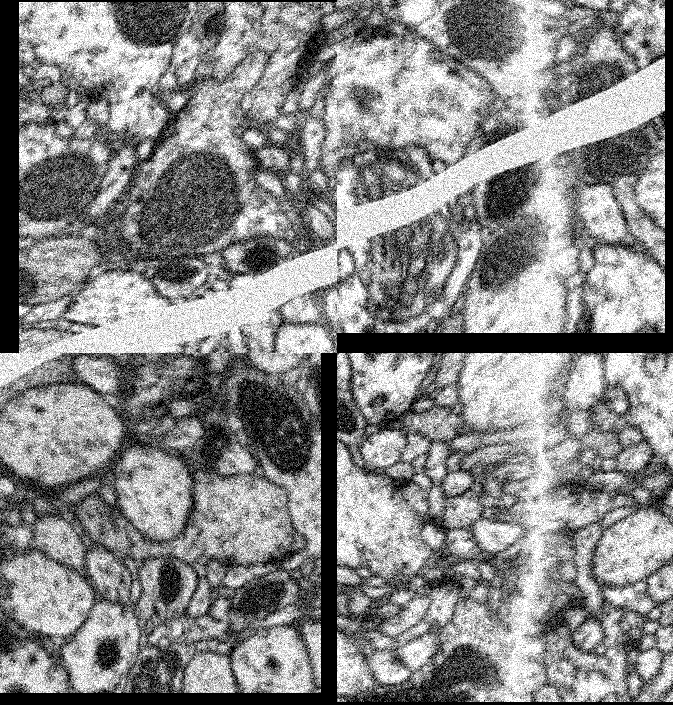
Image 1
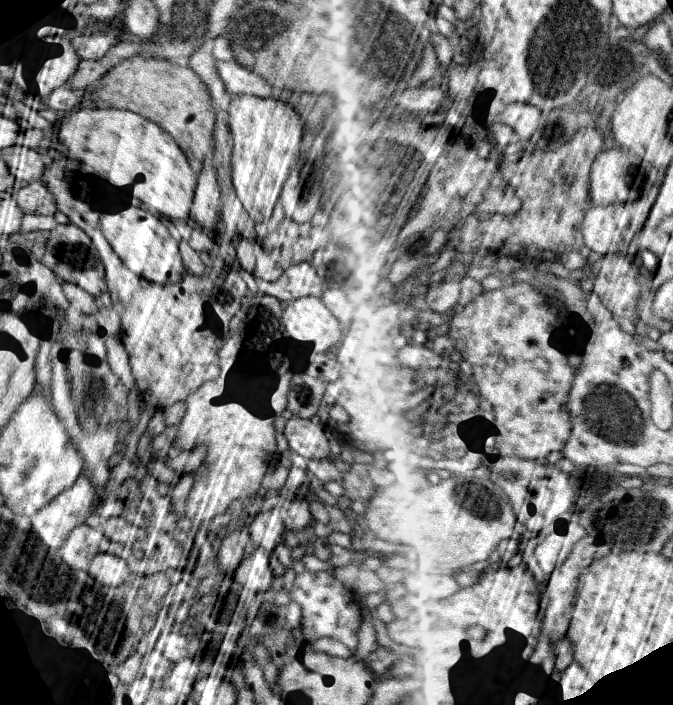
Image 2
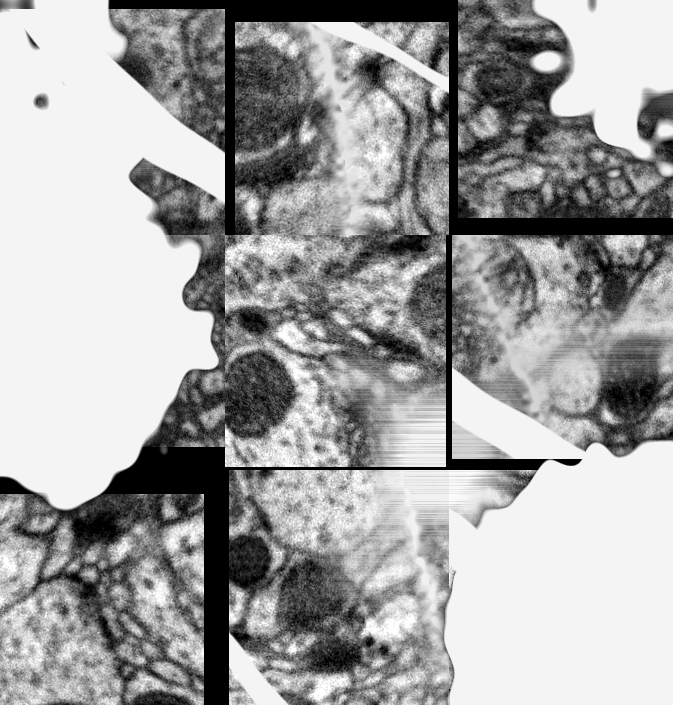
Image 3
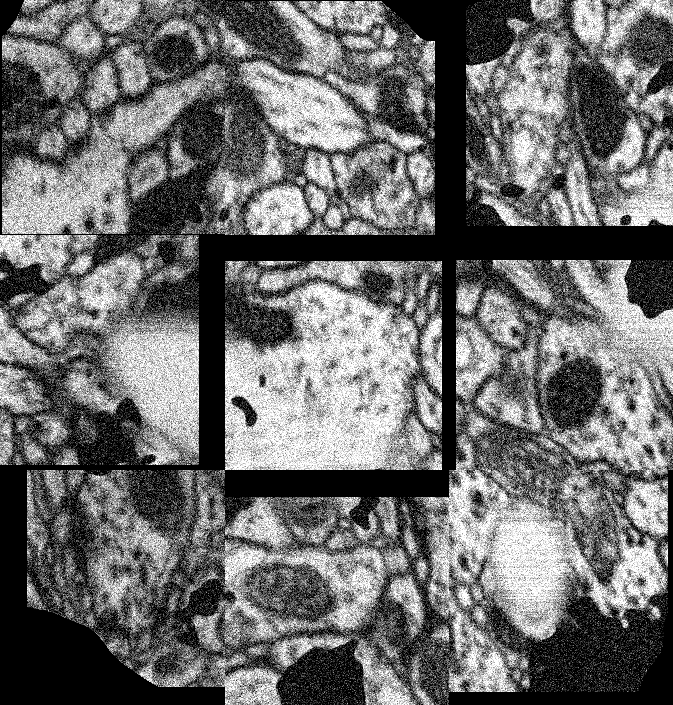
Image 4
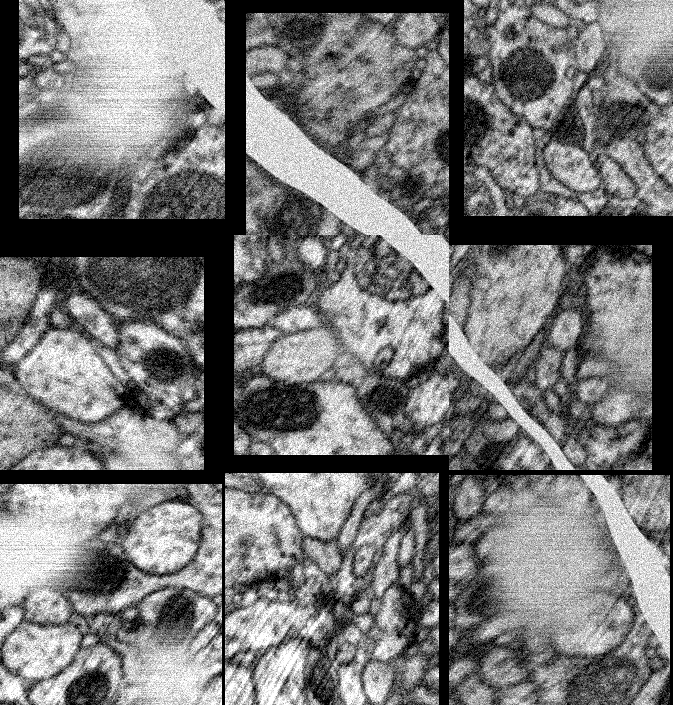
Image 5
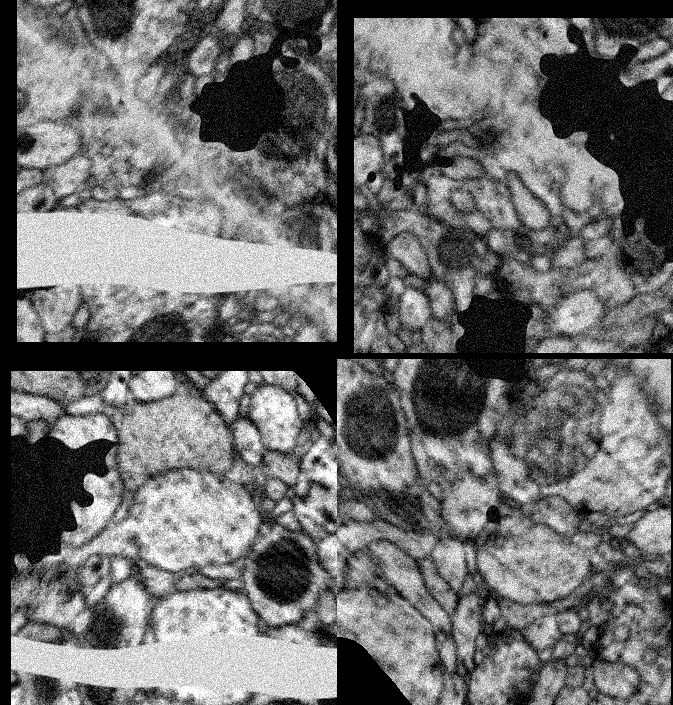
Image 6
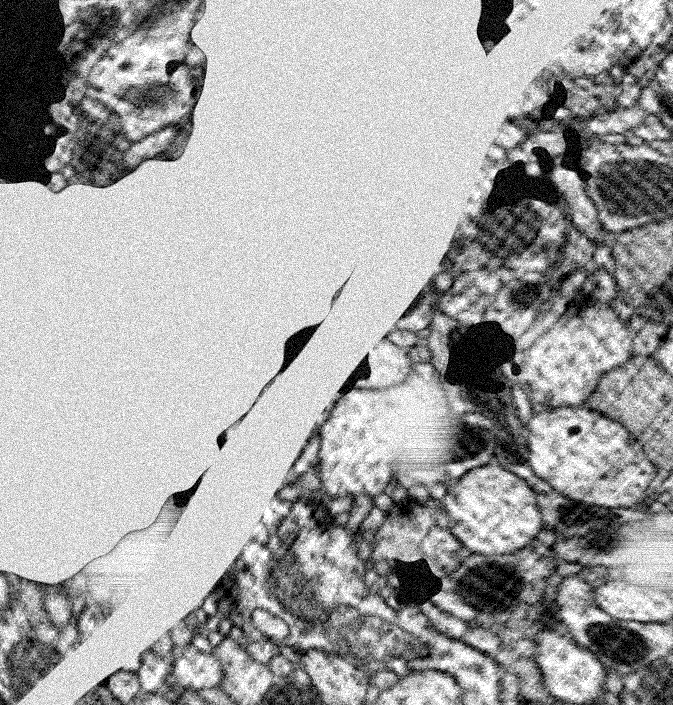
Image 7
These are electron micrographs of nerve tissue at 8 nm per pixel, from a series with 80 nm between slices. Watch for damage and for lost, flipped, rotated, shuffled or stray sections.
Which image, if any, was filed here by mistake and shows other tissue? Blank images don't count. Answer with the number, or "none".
4

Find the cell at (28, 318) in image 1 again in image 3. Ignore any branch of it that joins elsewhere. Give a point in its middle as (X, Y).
(383, 217)

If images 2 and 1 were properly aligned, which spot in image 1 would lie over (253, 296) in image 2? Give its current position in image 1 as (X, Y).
(223, 386)

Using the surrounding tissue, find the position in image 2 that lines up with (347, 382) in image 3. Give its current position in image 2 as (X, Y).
(487, 79)

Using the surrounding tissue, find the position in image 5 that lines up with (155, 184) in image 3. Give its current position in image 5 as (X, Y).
(395, 193)

